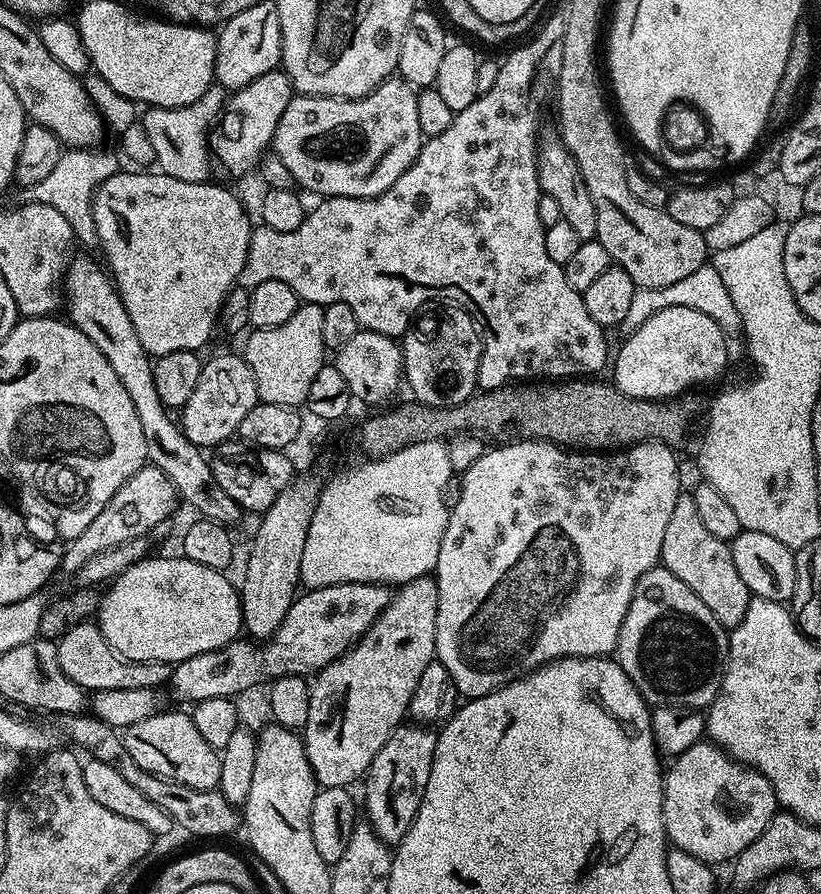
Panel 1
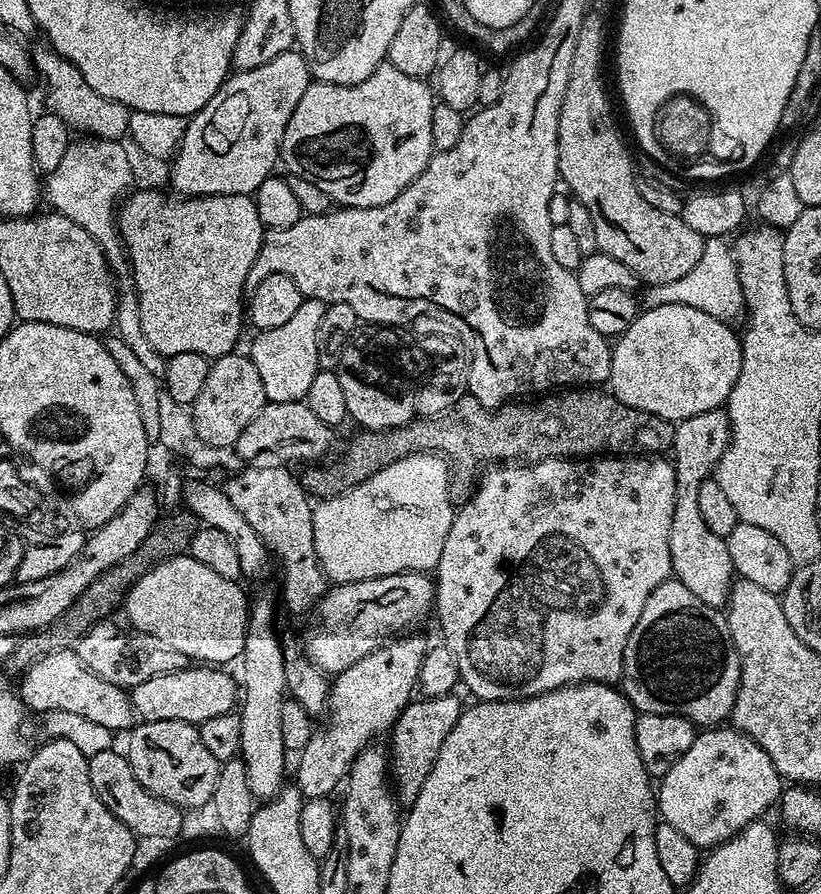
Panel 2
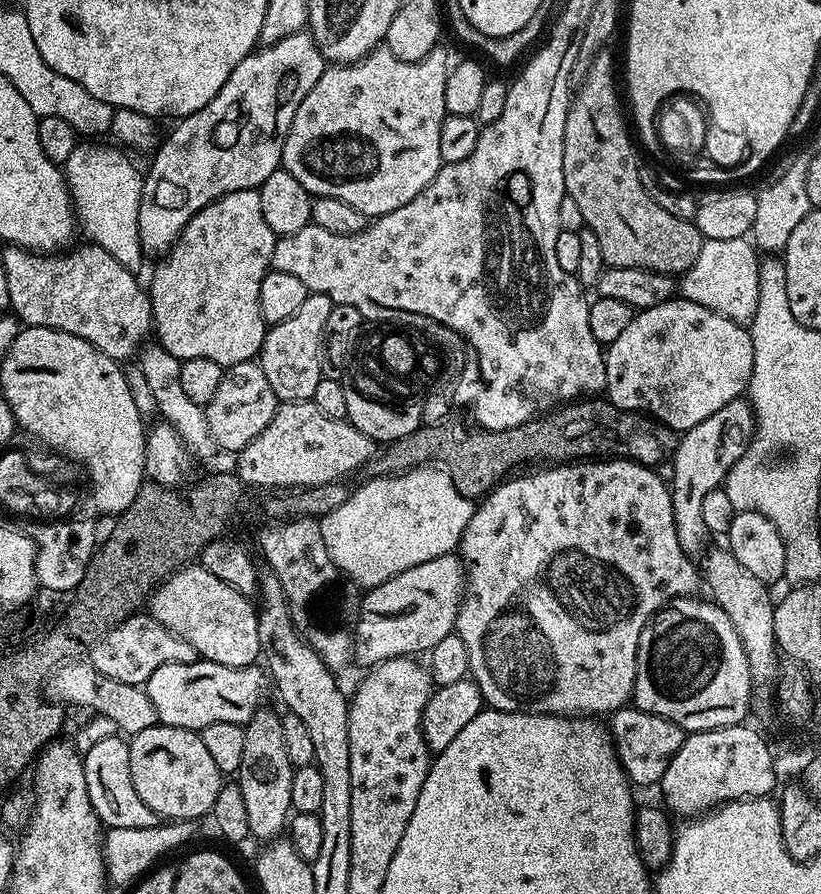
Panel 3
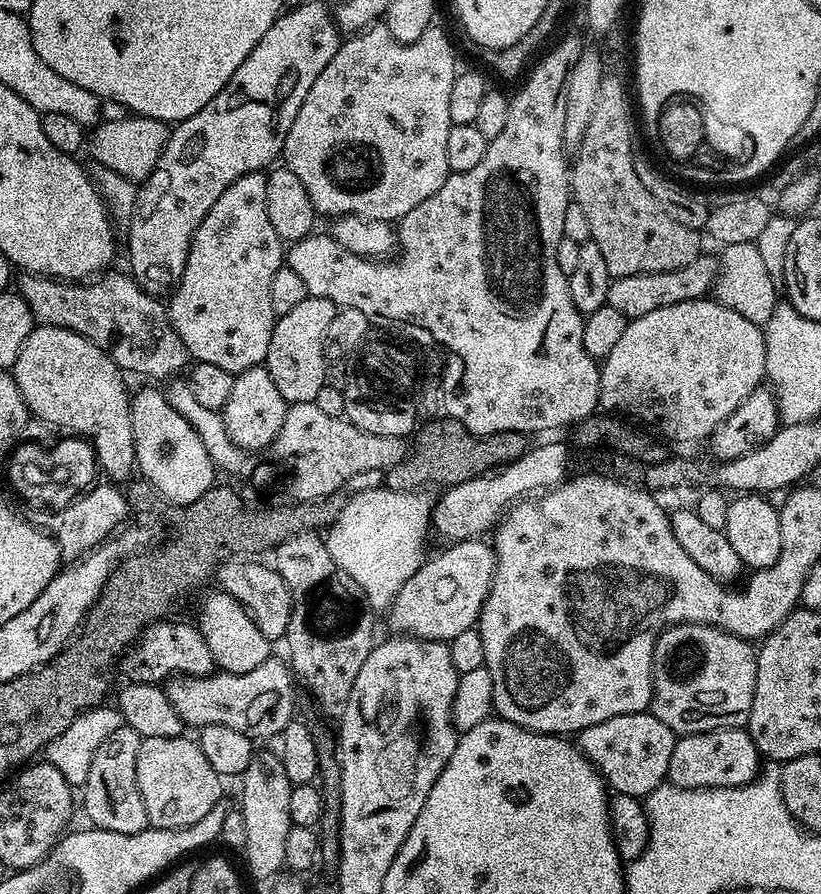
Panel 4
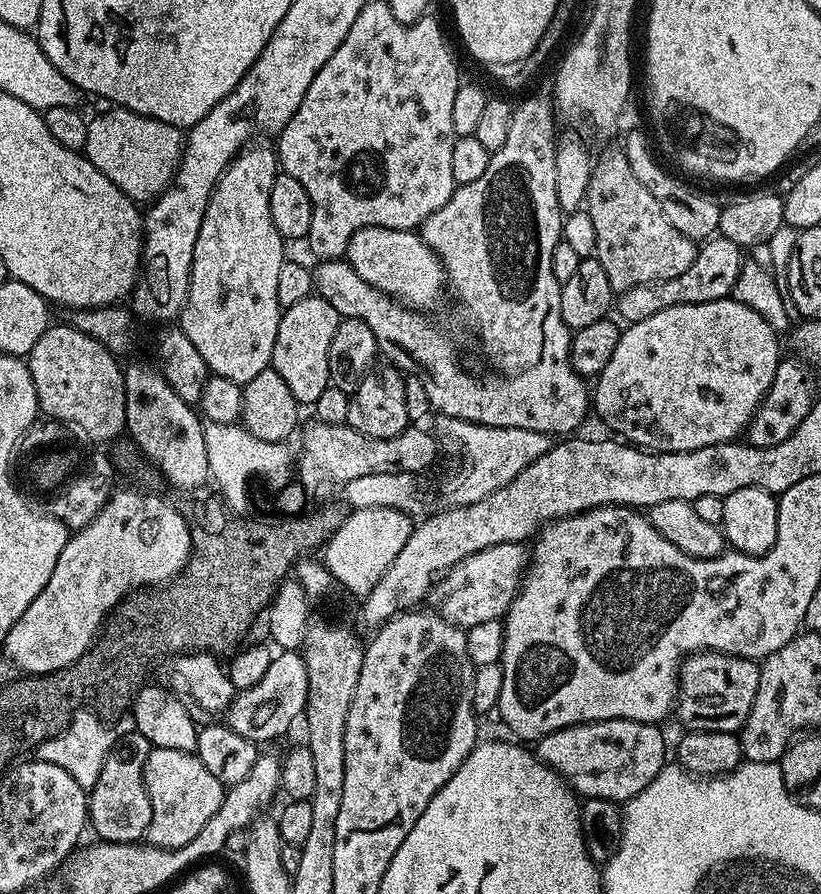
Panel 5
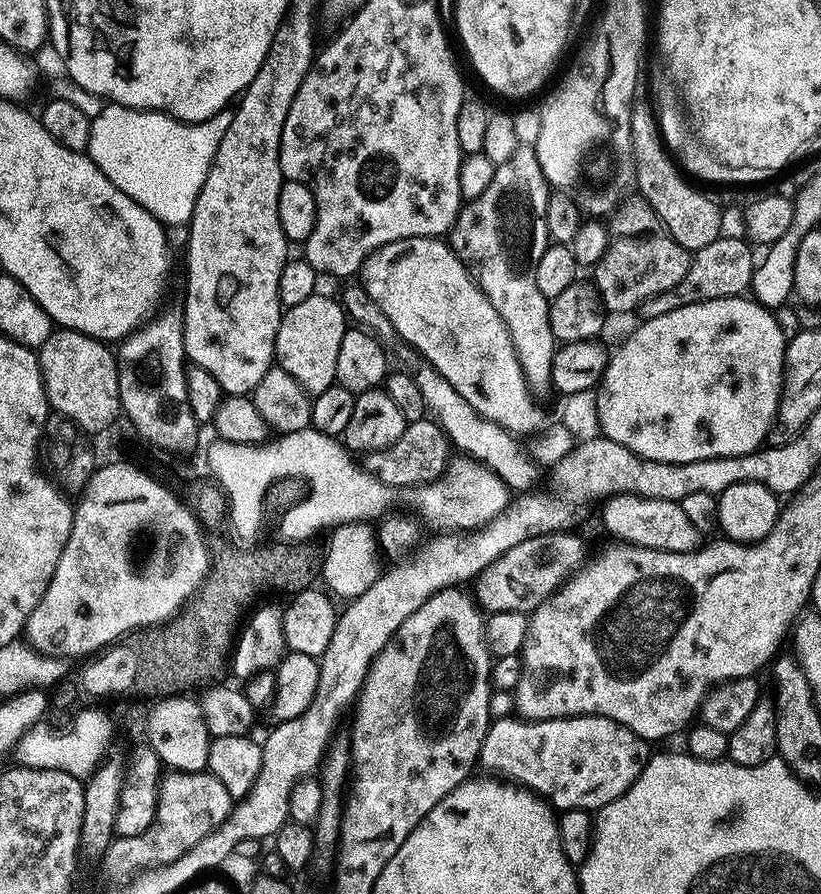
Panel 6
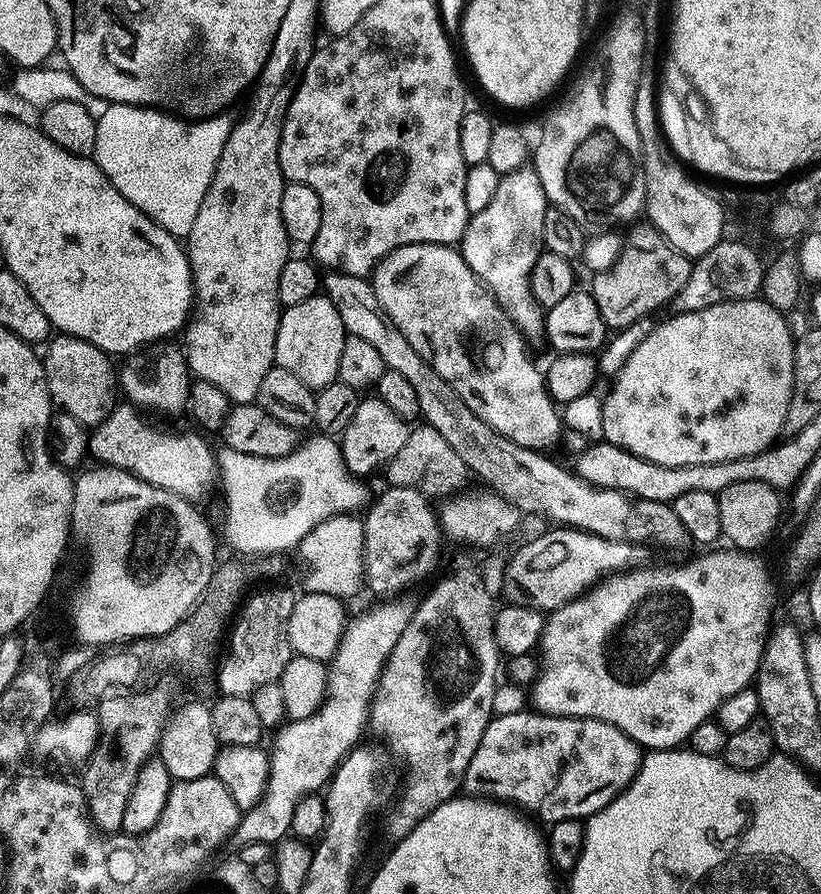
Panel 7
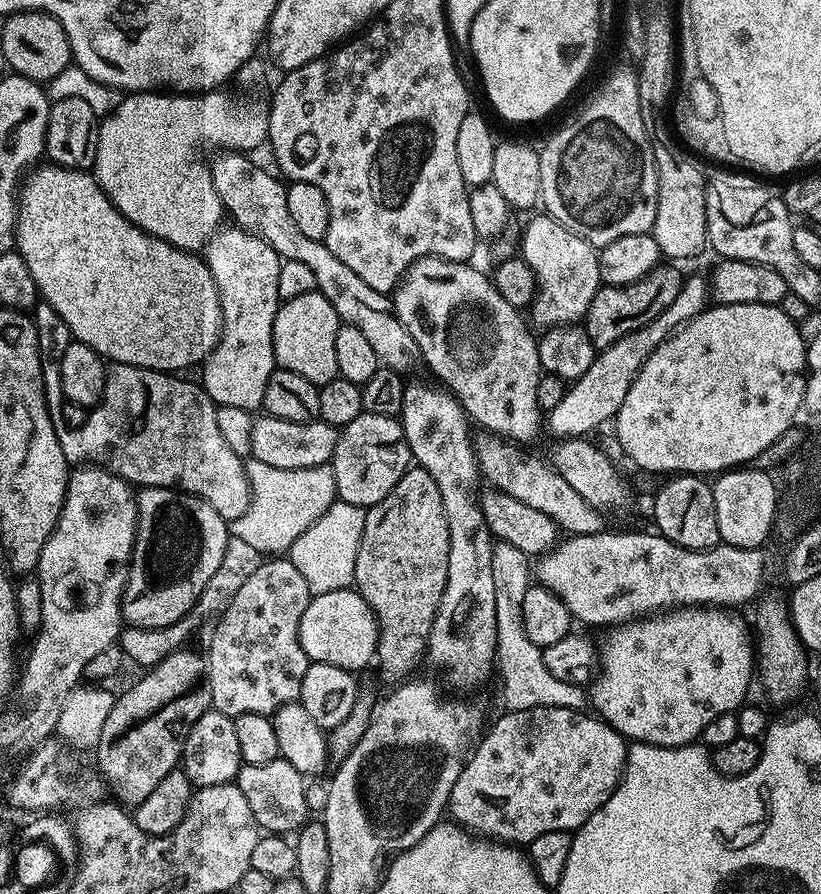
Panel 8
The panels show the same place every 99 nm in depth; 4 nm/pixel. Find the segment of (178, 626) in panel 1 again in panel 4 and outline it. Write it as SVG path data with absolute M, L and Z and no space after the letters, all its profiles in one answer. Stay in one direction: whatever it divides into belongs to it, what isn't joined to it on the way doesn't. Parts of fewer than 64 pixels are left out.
M213 590L201 602L198 627L204 635L206 646L210 646L210 654L219 671L246 674L246 670L262 666L262 662L266 662L268 657L273 655L273 645L264 637L262 630L258 630L258 626L252 621L252 615L225 592Z

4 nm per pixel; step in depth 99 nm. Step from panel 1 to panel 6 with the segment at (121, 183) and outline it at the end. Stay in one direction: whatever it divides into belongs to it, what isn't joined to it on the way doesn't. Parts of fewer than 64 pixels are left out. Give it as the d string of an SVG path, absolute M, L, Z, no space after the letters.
M304 12L288 13L284 17L284 23L276 32L274 42L254 78L250 82L247 92L239 97L238 103L232 112L232 121L218 146L216 156L212 159L212 165L208 171L206 182L196 199L196 205L192 211L192 219L187 225L188 239L188 293L184 296L182 307L184 309L184 354L195 367L206 370L218 382L221 393L229 396L246 396L252 393L262 382L262 374L266 374L273 367L276 359L276 335L282 315L282 305L278 298L278 278L282 278L282 266L290 258L290 241L284 237L282 222L278 222L278 190L284 185L284 175L280 169L280 143L282 142L282 126L286 126L286 114L292 105L294 94L298 94L298 86L306 78L309 68L312 67L313 57L308 55L308 37L314 34L314 22L307 19Z

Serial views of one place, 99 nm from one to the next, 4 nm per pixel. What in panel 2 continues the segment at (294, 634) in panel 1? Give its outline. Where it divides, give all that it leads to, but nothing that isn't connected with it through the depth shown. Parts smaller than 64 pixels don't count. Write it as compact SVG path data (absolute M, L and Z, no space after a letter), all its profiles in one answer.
M399 572L382 578L366 578L349 584L333 583L316 602L316 628L303 637L304 653L318 670L335 674L354 666L366 654L389 640L407 633L419 620L433 611L436 586L431 575L423 572Z

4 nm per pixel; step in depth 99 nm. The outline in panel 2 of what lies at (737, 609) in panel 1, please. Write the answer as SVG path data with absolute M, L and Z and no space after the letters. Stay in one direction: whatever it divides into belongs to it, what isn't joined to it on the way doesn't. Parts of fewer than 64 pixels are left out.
M724 408L706 410L702 414L694 414L694 418L679 421L674 427L671 451L684 452L675 457L676 493L674 494L674 518L670 522L670 562L672 576L694 594L694 598L702 598L711 608L723 609L728 603L728 595L732 593L734 573L730 562L730 550L725 537L712 533L702 518L698 506L698 490L702 482L709 479L710 460L700 452L719 454L726 450L732 437L730 418Z

